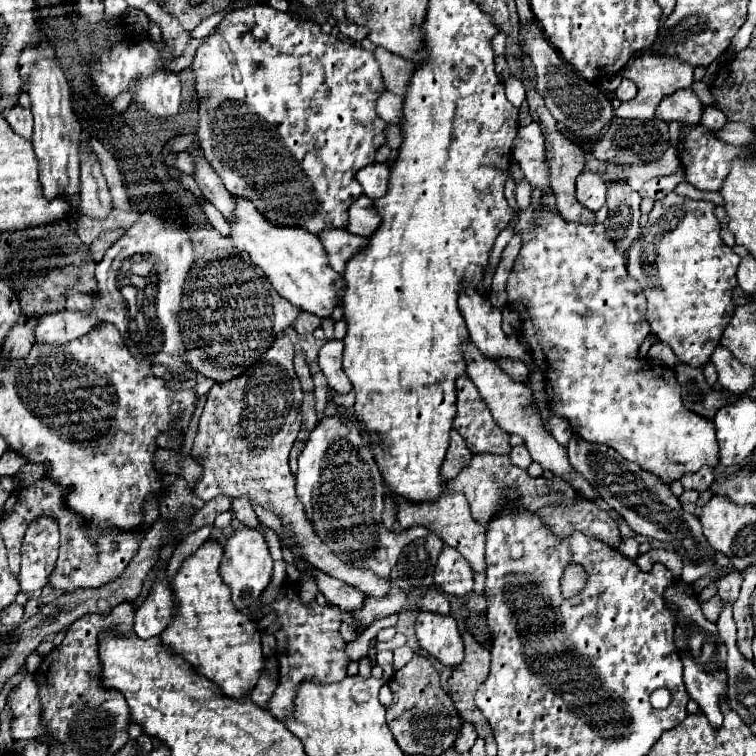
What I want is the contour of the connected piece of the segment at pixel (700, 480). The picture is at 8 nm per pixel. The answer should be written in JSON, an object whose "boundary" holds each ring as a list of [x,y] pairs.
{"boundary":[[[702,467],[698,473],[688,473],[686,477],[680,479],[684,489],[696,489],[696,491],[704,491],[712,485],[714,481],[714,471],[710,467]]]}

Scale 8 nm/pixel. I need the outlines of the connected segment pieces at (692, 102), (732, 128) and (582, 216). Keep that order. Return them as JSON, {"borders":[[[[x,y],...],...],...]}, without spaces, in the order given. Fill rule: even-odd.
{"borders":[[[[678,89],[678,93],[672,93],[670,97],[664,97],[662,103],[658,103],[656,115],[662,121],[686,121],[688,125],[698,125],[702,115],[702,103],[692,93],[692,89]]],[[[728,123],[722,129],[714,131],[714,135],[720,141],[728,141],[730,145],[744,145],[746,141],[750,141],[754,137],[754,131],[746,123]]],[[[534,87],[526,89],[526,99],[528,99],[528,105],[530,105],[530,113],[532,117],[538,119],[542,131],[544,131],[544,139],[546,139],[546,159],[548,159],[548,165],[550,165],[550,183],[552,183],[552,191],[556,195],[556,207],[558,207],[558,213],[566,219],[566,221],[576,221],[576,223],[582,223],[582,225],[590,225],[590,223],[596,223],[596,215],[588,209],[584,209],[576,195],[574,195],[574,183],[576,183],[576,177],[582,173],[584,169],[584,153],[580,151],[578,145],[574,145],[564,133],[560,133],[556,129],[556,121],[554,117],[550,115],[550,111],[546,109],[544,105],[544,99],[538,95],[538,91]]]]}

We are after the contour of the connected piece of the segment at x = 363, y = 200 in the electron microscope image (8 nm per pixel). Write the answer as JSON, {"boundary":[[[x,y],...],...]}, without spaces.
{"boundary":[[[362,195],[348,209],[348,225],[346,225],[346,231],[354,233],[354,235],[368,237],[378,227],[378,223],[380,223],[378,219],[380,217],[378,217],[378,213],[372,207],[372,199],[366,197],[366,195]]]}

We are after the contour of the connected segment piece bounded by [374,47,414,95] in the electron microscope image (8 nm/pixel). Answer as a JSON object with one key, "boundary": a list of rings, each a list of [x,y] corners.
{"boundary":[[[376,47],[374,57],[376,57],[378,65],[380,65],[386,89],[396,93],[396,95],[404,95],[408,79],[410,79],[412,71],[414,71],[414,63],[410,63],[408,59],[400,57],[400,55],[394,55],[394,53],[390,53],[390,51],[382,49],[382,47]]]}

